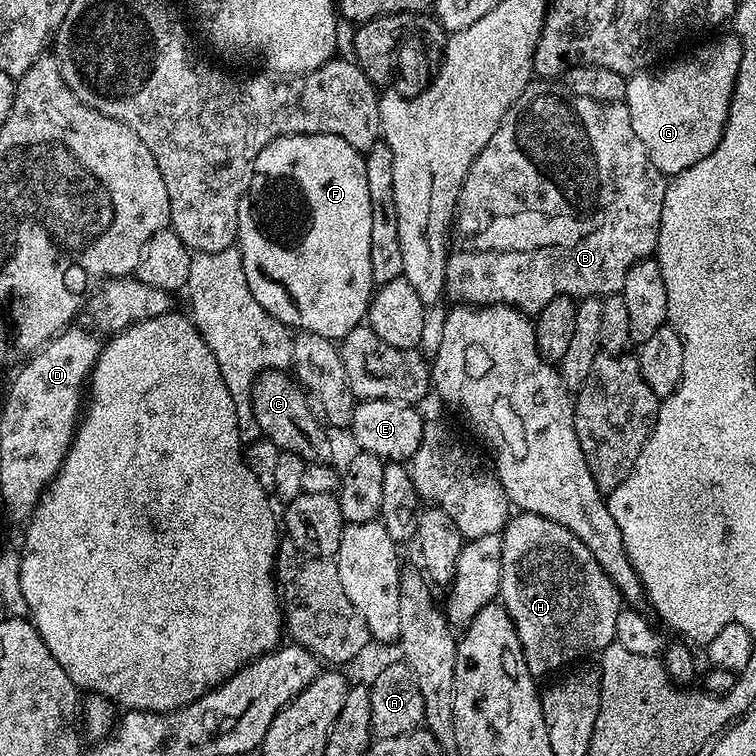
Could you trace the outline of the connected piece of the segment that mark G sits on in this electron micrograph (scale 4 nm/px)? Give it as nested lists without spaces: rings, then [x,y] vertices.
[[[729,34],[724,36],[721,40],[712,40],[709,44],[704,44],[701,48],[696,48],[693,52],[685,54],[681,60],[676,60],[673,64],[668,64],[665,68],[657,67],[657,72],[648,70],[641,70],[632,73],[627,77],[628,85],[624,91],[624,99],[622,103],[628,107],[628,113],[630,114],[630,126],[634,126],[634,134],[638,134],[638,142],[642,142],[642,146],[646,146],[646,154],[650,158],[650,162],[655,166],[659,172],[663,172],[665,177],[671,178],[676,176],[680,172],[690,170],[690,166],[694,166],[694,162],[702,162],[702,158],[706,158],[716,149],[718,142],[722,138],[724,133],[724,123],[728,120],[728,111],[732,105],[732,95],[736,89],[736,76],[740,72],[740,42],[735,35]]]

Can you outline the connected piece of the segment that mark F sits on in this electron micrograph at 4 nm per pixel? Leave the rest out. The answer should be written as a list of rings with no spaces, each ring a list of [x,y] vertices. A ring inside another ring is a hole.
[[[310,134],[309,136],[283,136],[270,146],[266,146],[254,158],[246,187],[240,196],[238,206],[238,222],[236,223],[236,239],[242,254],[242,266],[246,274],[246,286],[250,286],[250,294],[271,316],[292,330],[313,332],[333,342],[343,340],[350,330],[361,327],[368,315],[368,304],[372,300],[374,283],[371,278],[371,208],[369,191],[366,186],[366,166],[364,156],[350,142],[338,138],[334,134]]]

